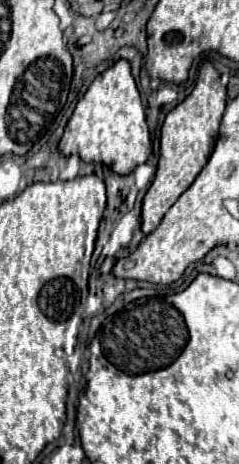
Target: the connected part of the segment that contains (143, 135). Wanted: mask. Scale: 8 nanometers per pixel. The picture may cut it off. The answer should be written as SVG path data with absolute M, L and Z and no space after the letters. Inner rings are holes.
M119 60L93 80L85 96L77 102L69 124L65 126L59 152L63 156L79 154L83 162L105 164L117 174L131 174L135 166L147 162L151 156L151 136L141 96L127 60Z

